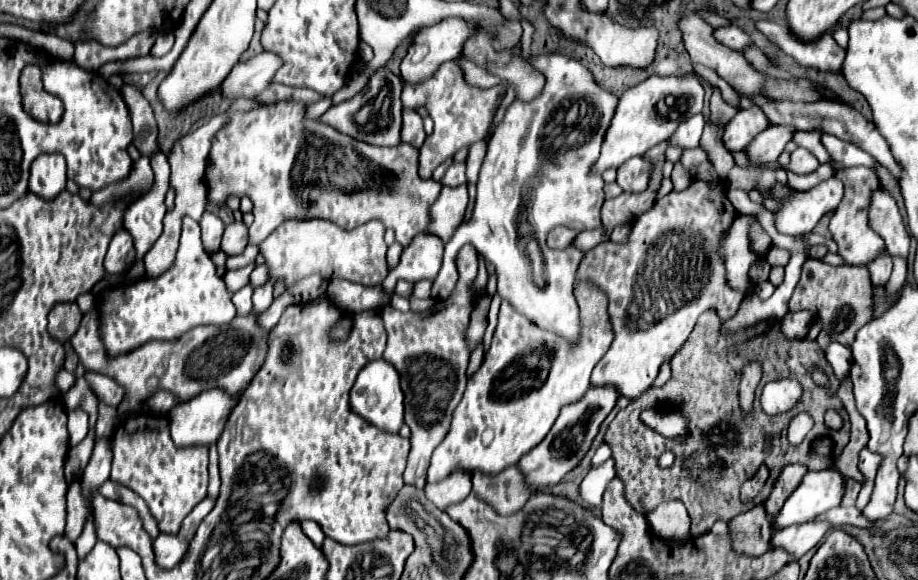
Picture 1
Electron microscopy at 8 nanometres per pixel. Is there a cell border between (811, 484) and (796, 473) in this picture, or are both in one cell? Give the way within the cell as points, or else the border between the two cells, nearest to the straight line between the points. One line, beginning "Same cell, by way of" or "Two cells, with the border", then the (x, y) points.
Two cells, with the border (773, 520), (777, 517), (777, 514), (780, 514), (787, 498), (799, 487), (803, 476), (809, 471)

